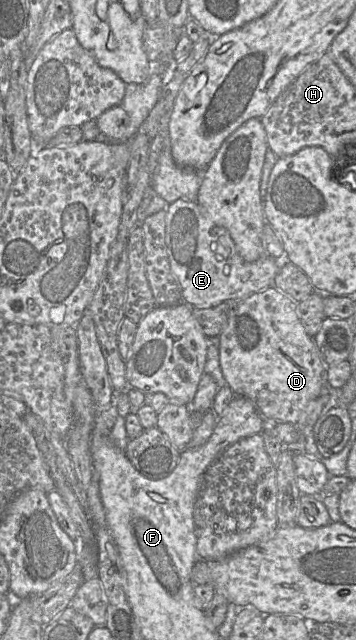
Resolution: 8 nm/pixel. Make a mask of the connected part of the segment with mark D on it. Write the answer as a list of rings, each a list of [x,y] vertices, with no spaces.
[[[274,285],[249,295],[232,305],[220,339],[220,367],[226,384],[235,393],[249,399],[267,423],[296,425],[307,405],[320,395],[326,386],[326,365],[319,349],[297,315],[297,304]]]

